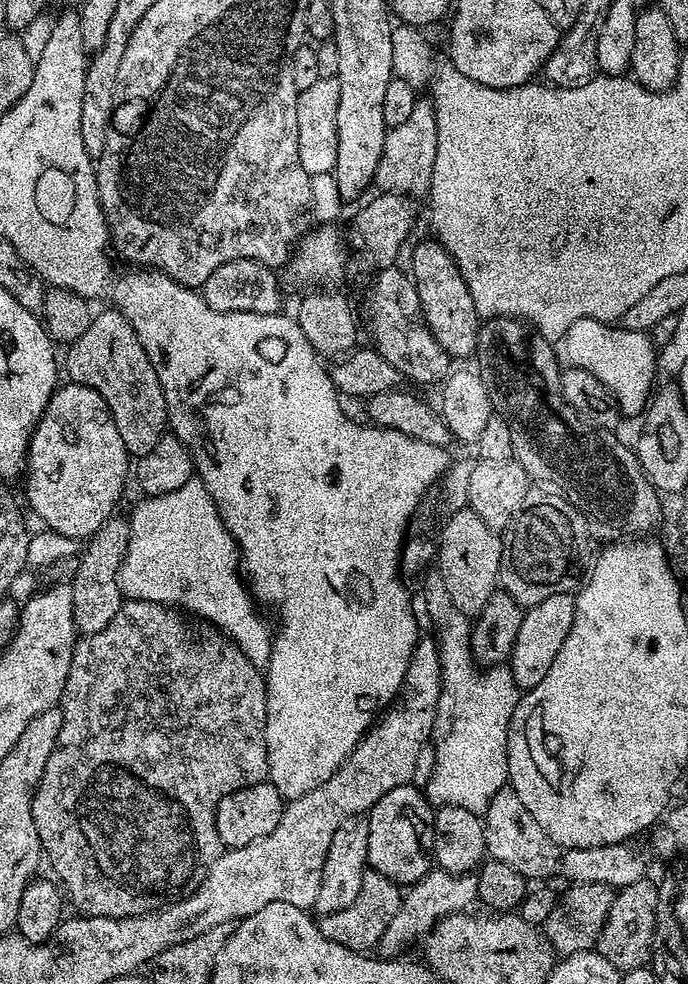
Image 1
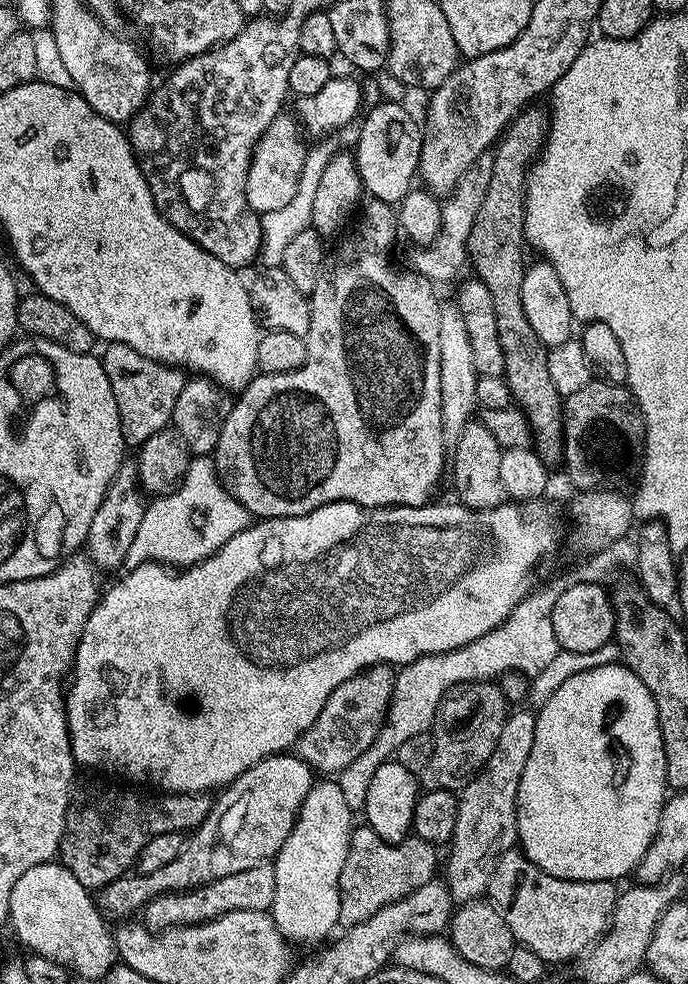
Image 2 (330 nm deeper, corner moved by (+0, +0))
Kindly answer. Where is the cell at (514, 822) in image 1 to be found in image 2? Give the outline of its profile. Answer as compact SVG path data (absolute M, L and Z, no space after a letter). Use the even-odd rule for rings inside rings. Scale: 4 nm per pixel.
M509 850L500 853L486 896L502 914L513 941L534 950L545 965L552 966L563 960L575 961L608 931L612 911L616 909L616 887L610 880L559 880L534 866L523 852Z

